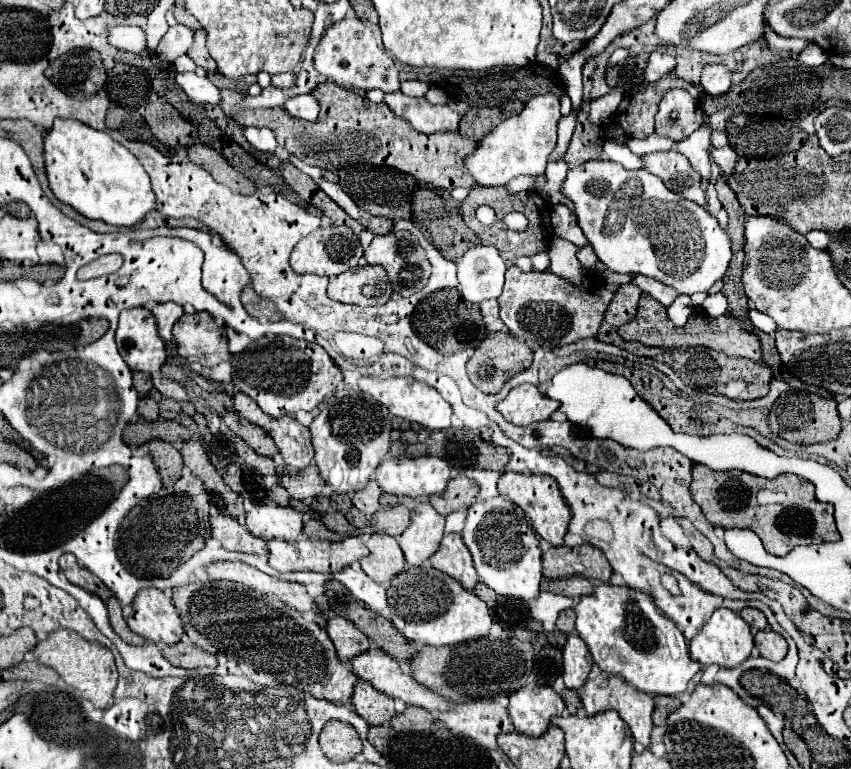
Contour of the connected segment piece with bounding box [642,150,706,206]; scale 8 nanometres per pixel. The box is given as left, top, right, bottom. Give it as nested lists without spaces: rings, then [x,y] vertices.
[[[678,150],[654,152],[642,156],[644,168],[662,178],[662,182],[682,198],[688,198],[700,206],[706,206],[706,192],[698,180],[698,174],[690,168],[686,156]]]

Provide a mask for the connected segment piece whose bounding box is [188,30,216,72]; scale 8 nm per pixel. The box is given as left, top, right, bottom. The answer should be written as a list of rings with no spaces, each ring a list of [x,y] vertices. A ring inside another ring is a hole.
[[[204,30],[194,32],[194,42],[192,42],[190,50],[188,50],[188,56],[196,62],[196,66],[206,68],[208,72],[216,70],[216,64],[214,64],[214,60],[210,58],[210,54],[206,50],[206,32]]]

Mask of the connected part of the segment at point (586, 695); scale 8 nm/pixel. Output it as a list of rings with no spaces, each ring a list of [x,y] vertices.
[[[600,674],[598,678],[588,678],[586,684],[578,690],[580,692],[580,698],[582,698],[582,704],[584,704],[584,710],[588,712],[588,716],[594,716],[594,714],[600,714],[604,710],[616,710],[620,714],[620,718],[630,726],[632,730],[632,736],[636,742],[644,744],[646,748],[650,746],[650,732],[652,732],[652,712],[654,712],[654,698],[652,696],[646,696],[644,692],[638,692],[634,686],[626,684],[622,678],[614,678],[610,674]]]

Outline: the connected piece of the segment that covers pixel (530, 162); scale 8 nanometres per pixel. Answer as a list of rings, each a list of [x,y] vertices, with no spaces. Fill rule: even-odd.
[[[544,94],[544,96],[534,96],[526,104],[526,108],[518,116],[510,116],[502,124],[498,124],[488,136],[482,138],[480,146],[476,152],[472,152],[466,158],[466,170],[474,176],[474,180],[480,186],[504,186],[512,178],[524,174],[524,176],[542,176],[546,170],[546,160],[548,154],[554,150],[556,144],[556,126],[560,120],[560,100],[554,94]]]

